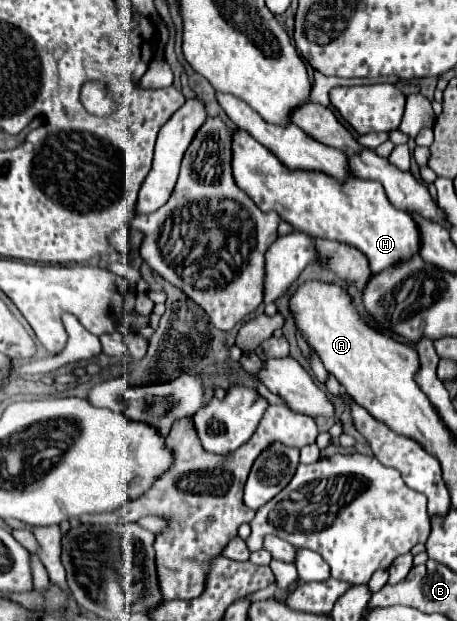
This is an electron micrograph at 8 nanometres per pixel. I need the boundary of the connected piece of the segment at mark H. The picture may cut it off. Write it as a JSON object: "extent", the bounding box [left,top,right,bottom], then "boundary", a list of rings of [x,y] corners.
{"extent":[232,130,420,274],"boundary":[[[244,130],[234,134],[232,150],[234,180],[260,210],[278,212],[278,216],[292,224],[294,230],[302,230],[314,238],[354,246],[368,258],[372,274],[404,262],[410,258],[410,254],[420,254],[420,230],[416,220],[410,214],[394,208],[378,182],[352,178],[346,184],[340,184],[322,172],[288,170],[268,148],[264,148]]]}

